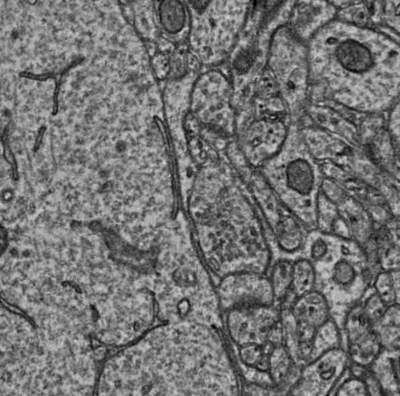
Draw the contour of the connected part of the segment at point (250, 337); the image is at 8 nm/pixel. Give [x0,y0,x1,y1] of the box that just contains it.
[226,304,279,347]

